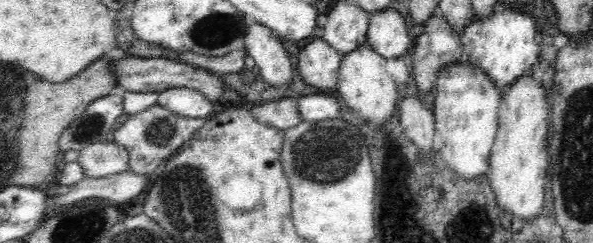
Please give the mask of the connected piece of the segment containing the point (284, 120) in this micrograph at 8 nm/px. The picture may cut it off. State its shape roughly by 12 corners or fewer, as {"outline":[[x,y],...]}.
{"outline":[[298,102],[259,103],[253,117],[282,131],[302,122]]}

